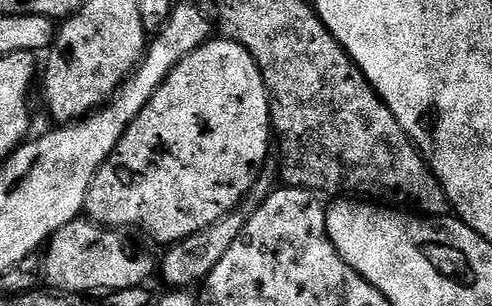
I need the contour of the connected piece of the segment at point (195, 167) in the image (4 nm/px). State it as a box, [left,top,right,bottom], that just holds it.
[85,40,273,247]

